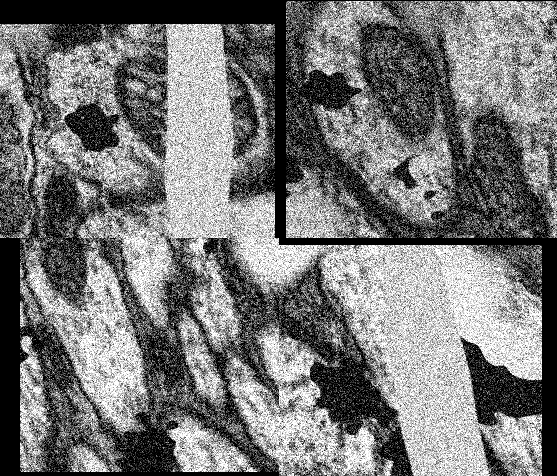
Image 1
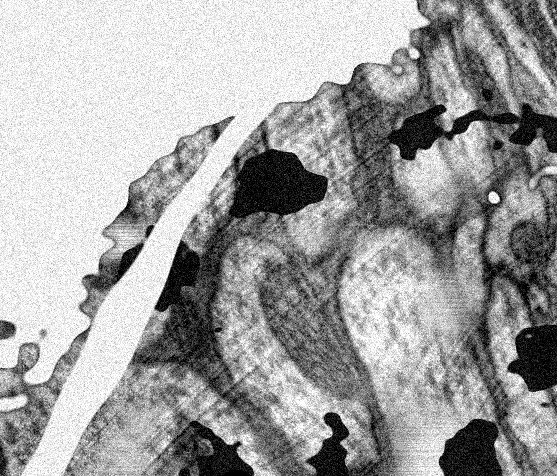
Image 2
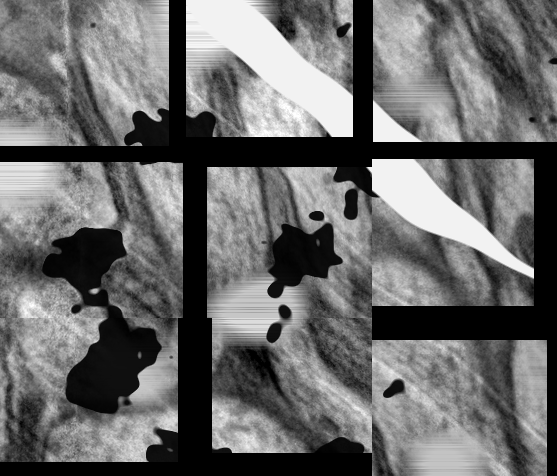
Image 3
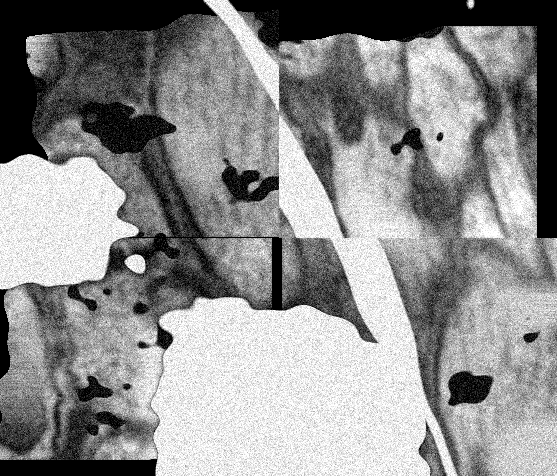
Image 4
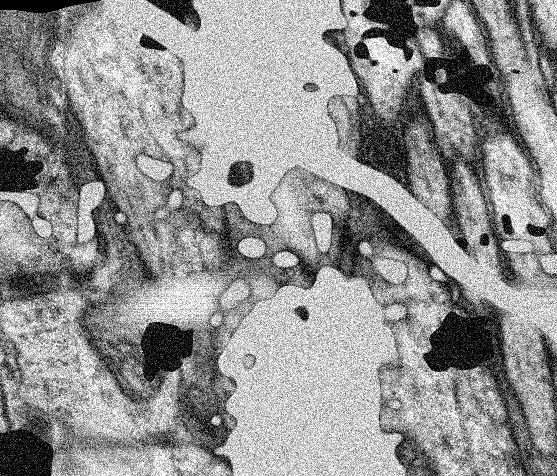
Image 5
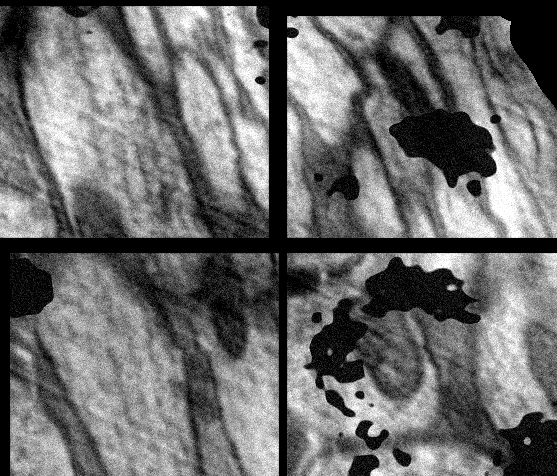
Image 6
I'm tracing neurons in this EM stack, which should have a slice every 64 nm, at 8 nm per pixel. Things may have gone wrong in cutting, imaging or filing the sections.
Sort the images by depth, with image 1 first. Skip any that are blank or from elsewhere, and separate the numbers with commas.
1, 5, 6, 4, 3, 2

